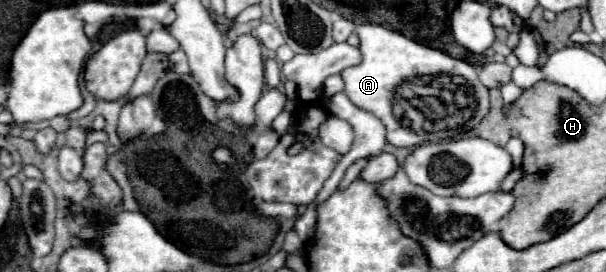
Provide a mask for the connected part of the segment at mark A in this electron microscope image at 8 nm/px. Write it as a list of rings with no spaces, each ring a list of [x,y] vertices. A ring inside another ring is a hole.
[[[360,24],[356,28],[356,34],[360,38],[360,50],[362,50],[362,64],[358,66],[352,66],[352,68],[346,68],[342,72],[342,78],[344,78],[344,94],[362,110],[368,110],[372,112],[374,116],[378,116],[382,120],[382,124],[386,126],[386,140],[398,148],[408,148],[408,146],[418,146],[422,142],[428,142],[428,140],[436,140],[436,138],[448,138],[448,134],[416,134],[412,132],[410,128],[404,128],[400,124],[400,120],[396,120],[396,116],[392,116],[392,100],[394,100],[394,94],[396,94],[396,86],[400,86],[404,80],[410,80],[417,76],[424,75],[460,75],[466,80],[472,80],[472,84],[476,84],[476,90],[478,90],[478,96],[480,96],[480,104],[476,106],[476,120],[470,120],[464,128],[460,130],[472,130],[488,112],[490,112],[490,90],[480,84],[480,78],[478,78],[478,72],[472,64],[464,62],[464,60],[458,60],[458,58],[452,58],[448,56],[446,52],[442,50],[436,50],[436,48],[428,48],[424,44],[418,44],[410,38],[406,38],[404,34],[400,32],[394,32],[394,30],[388,30],[384,26],[376,26],[376,24]]]

